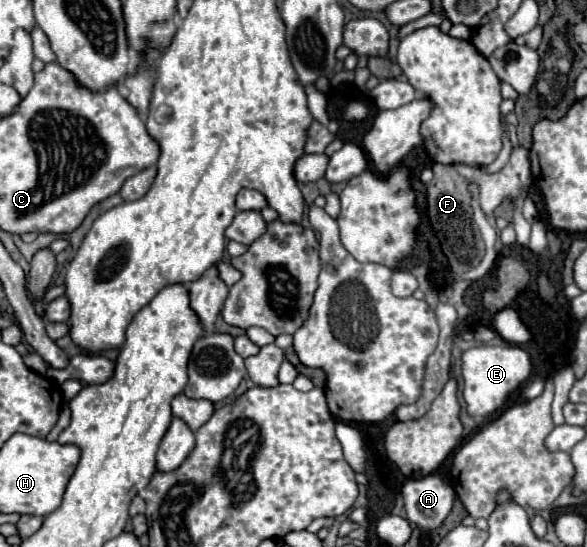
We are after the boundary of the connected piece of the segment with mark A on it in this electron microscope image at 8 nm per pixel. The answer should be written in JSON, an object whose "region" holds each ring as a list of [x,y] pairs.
{"region":[[[439,475],[411,479],[401,487],[405,513],[411,523],[423,529],[437,529],[449,515],[455,491]]]}

